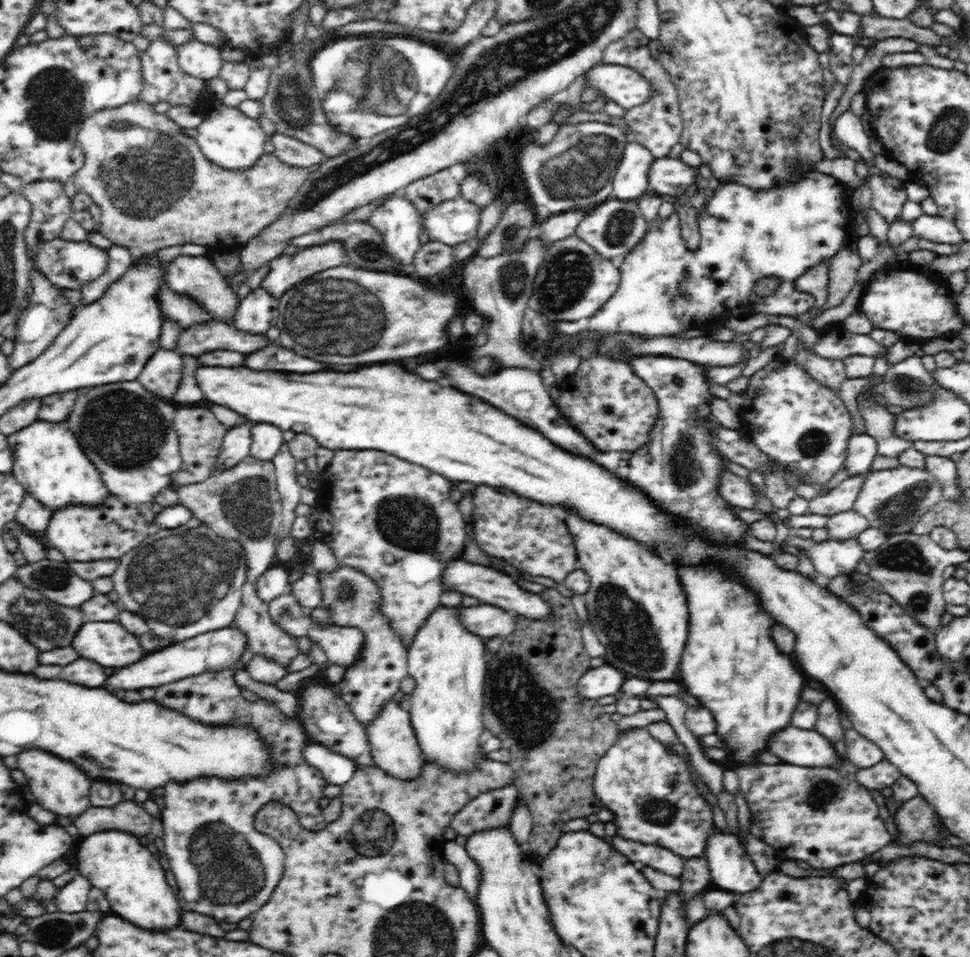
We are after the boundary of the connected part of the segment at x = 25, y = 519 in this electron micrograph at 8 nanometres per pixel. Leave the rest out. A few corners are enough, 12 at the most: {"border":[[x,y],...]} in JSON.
{"border":[[26,494],[16,521],[45,540],[52,510]]}

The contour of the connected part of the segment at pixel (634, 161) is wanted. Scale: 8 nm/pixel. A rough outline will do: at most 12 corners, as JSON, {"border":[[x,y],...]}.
{"border":[[630,142],[612,180],[611,197],[628,202],[646,192],[652,154]]}

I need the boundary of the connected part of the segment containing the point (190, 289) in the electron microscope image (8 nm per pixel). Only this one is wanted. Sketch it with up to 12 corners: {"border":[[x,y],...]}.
{"border":[[209,255],[177,256],[165,283],[232,324],[240,304]]}

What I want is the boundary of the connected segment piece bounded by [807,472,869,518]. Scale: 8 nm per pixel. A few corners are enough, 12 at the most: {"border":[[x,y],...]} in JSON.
{"border":[[868,473],[848,476],[810,500],[807,513],[829,518],[853,509]]}

